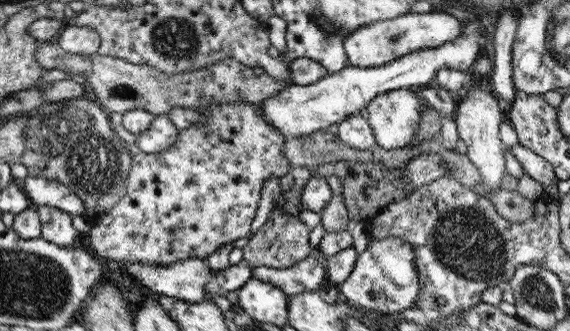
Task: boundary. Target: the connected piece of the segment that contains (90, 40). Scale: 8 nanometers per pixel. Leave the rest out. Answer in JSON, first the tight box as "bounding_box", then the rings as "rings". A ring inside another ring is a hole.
{"bounding_box":[54,24,100,55],"rings":[[[66,24],[54,41],[65,53],[93,55],[97,53],[100,39],[97,32],[86,27]]]}

